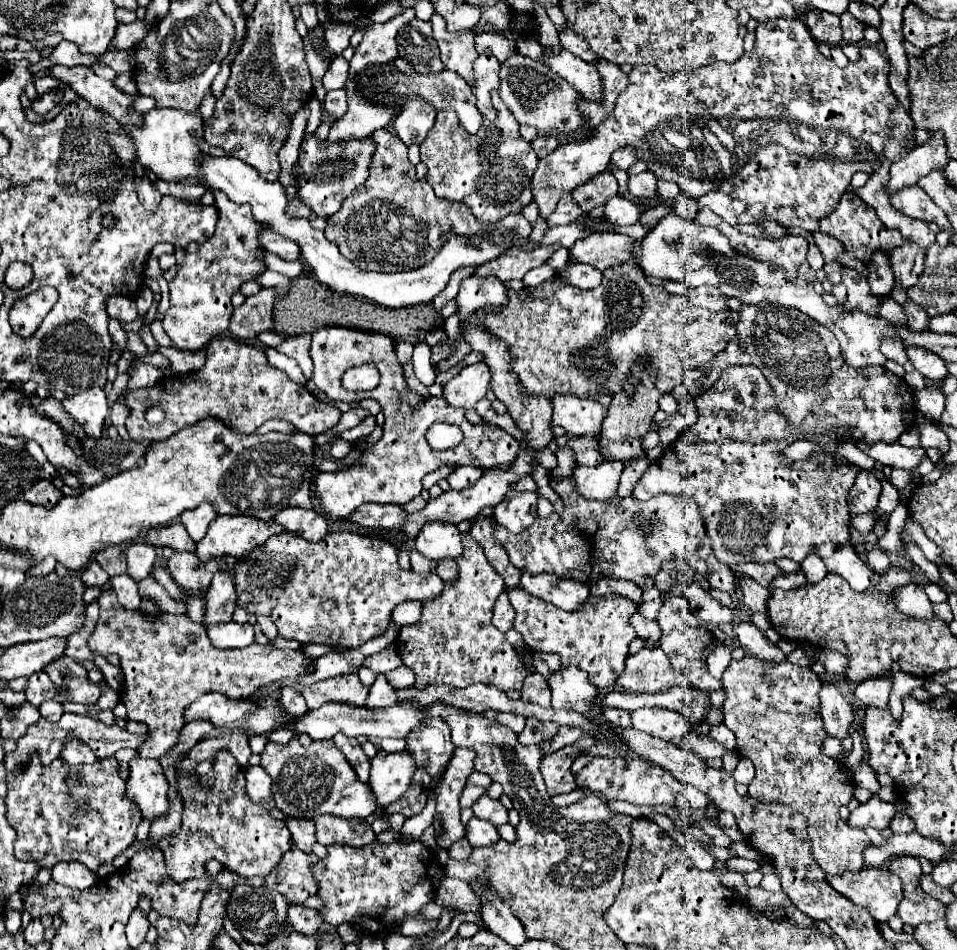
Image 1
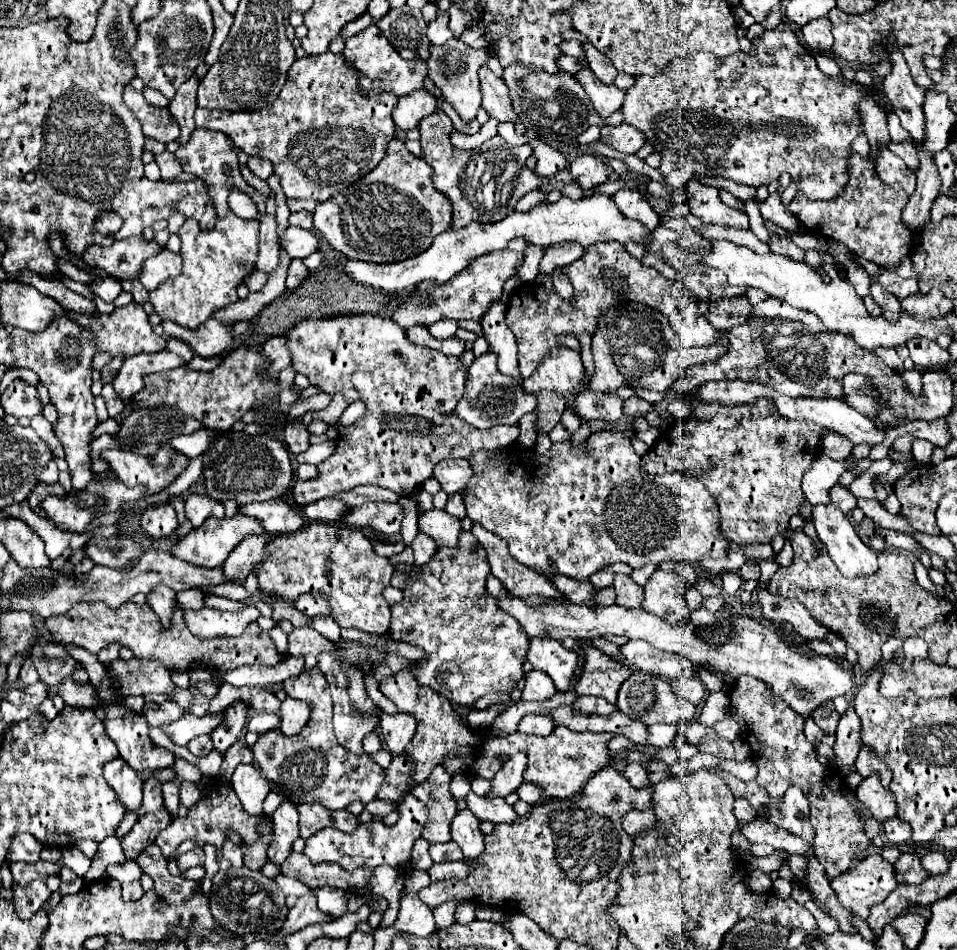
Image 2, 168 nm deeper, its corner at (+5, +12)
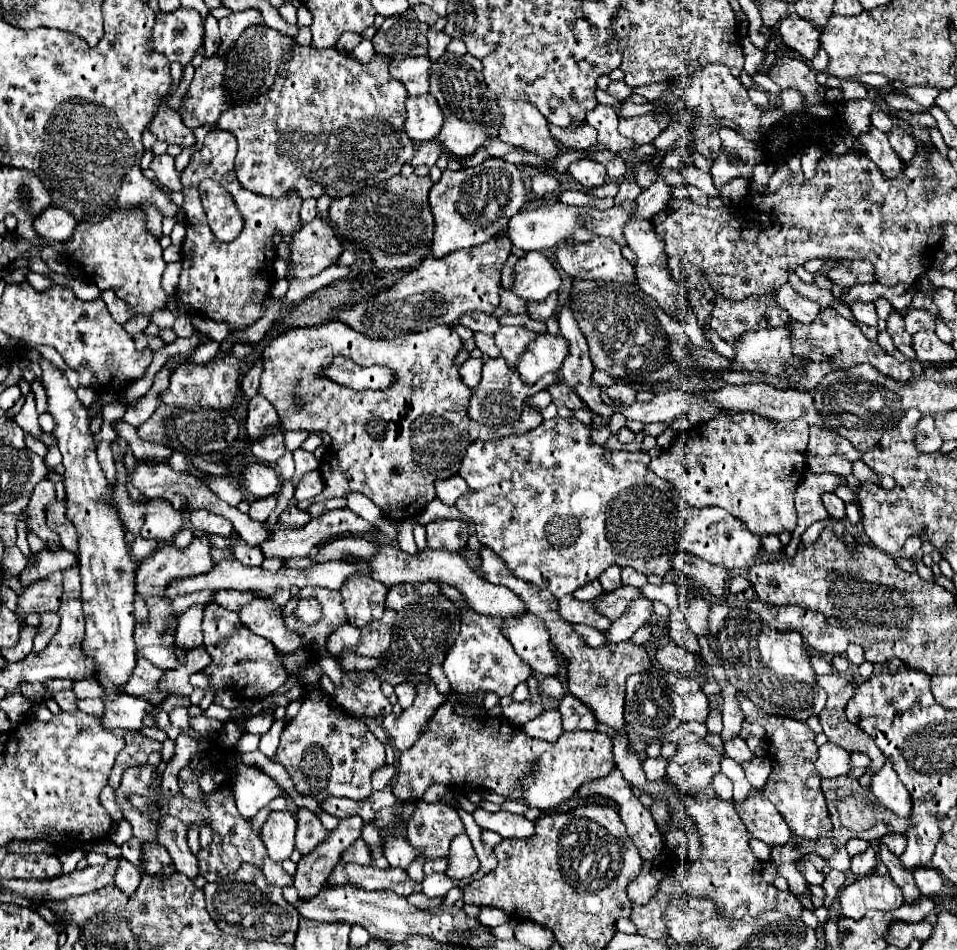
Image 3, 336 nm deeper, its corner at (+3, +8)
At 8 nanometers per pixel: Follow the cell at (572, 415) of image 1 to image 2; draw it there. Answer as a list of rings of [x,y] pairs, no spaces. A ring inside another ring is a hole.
[[[558,349],[550,353],[528,379],[524,379],[524,391],[536,395],[550,389],[566,397],[576,397],[580,391],[588,389],[584,375],[586,369],[580,355],[572,349]]]

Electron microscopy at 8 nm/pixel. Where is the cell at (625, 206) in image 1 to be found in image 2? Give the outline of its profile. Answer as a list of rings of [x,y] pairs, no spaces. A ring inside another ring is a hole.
[[[620,189],[618,193],[612,195],[620,213],[628,219],[638,219],[642,221],[648,229],[654,229],[660,219],[658,219],[658,213],[650,207],[650,203],[646,201],[646,197],[640,193],[640,191],[634,191],[634,189]]]

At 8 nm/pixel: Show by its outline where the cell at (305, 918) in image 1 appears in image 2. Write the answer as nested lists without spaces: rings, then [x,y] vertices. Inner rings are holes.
[[[276,875],[274,879],[276,879],[276,883],[280,885],[280,889],[282,889],[286,895],[296,895],[296,897],[302,897],[304,893],[310,893],[310,889],[308,889],[304,883],[300,883],[300,881],[292,879],[292,877]]]

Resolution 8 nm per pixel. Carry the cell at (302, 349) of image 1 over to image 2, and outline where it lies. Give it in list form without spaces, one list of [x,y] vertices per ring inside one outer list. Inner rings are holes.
[[[284,335],[284,337],[268,337],[266,339],[264,353],[270,359],[270,365],[266,369],[282,371],[284,367],[288,367],[292,363],[292,353],[288,353],[288,347],[284,345],[286,339],[288,339],[288,335]]]

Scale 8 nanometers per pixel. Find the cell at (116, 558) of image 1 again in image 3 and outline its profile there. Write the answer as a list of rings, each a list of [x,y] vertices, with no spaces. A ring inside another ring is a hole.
[[[58,571],[46,577],[44,581],[36,581],[34,585],[26,587],[22,595],[18,595],[16,617],[18,621],[22,621],[22,627],[24,627],[26,615],[56,611],[60,603],[62,603],[62,575]]]

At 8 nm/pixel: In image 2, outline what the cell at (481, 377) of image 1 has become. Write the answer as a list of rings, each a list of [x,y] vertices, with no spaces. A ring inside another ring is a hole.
[[[484,353],[482,357],[476,357],[468,369],[466,393],[456,407],[456,415],[462,417],[466,423],[482,423],[494,411],[494,425],[520,425],[520,419],[526,413],[534,411],[534,407],[536,407],[536,397],[526,393],[516,379],[502,375],[498,371],[494,353]]]

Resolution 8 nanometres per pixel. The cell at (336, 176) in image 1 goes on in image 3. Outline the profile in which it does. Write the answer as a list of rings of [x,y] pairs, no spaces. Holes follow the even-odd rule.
[[[294,45],[290,61],[278,65],[274,85],[258,101],[224,111],[218,125],[212,127],[226,129],[238,139],[234,173],[240,185],[264,197],[282,197],[288,191],[298,191],[302,199],[322,195],[338,199],[400,173],[402,165],[412,161],[416,143],[404,131],[408,91],[388,73],[388,65],[390,59],[380,53],[370,63],[358,63],[350,53],[336,49]]]

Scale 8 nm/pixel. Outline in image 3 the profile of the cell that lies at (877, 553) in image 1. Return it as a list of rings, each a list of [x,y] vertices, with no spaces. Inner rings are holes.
[[[910,537],[906,543],[904,543],[904,547],[902,547],[902,551],[900,551],[900,555],[902,557],[922,557],[922,537]]]

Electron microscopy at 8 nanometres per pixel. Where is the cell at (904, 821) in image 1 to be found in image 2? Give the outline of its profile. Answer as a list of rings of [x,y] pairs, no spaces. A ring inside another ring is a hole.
[[[894,817],[894,819],[884,821],[882,825],[884,825],[884,833],[886,833],[886,837],[888,837],[892,843],[900,845],[900,843],[910,841],[910,825],[908,825],[906,821],[902,823],[898,817]]]

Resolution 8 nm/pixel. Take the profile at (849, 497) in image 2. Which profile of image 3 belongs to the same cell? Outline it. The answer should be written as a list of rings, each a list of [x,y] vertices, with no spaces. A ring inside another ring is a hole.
[[[826,493],[826,495],[822,497],[822,501],[824,501],[824,507],[826,507],[826,511],[828,511],[830,517],[834,517],[834,519],[844,519],[844,517],[846,517],[844,501],[838,499],[834,493]]]

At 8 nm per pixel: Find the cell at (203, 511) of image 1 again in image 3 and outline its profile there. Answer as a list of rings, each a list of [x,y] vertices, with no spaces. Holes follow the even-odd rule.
[[[206,509],[200,511],[192,511],[190,513],[190,521],[194,529],[202,529],[206,533],[216,533],[222,537],[230,537],[232,535],[232,525],[230,521],[226,521],[224,517],[218,517]]]

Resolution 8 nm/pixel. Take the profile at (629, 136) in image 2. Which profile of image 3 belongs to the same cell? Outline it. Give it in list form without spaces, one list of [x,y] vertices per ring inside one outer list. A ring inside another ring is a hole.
[[[648,113],[648,115],[642,115],[642,117],[620,119],[618,131],[624,137],[634,139],[636,145],[644,145],[644,143],[652,143],[666,127],[668,127],[666,117],[654,117],[652,113]]]

